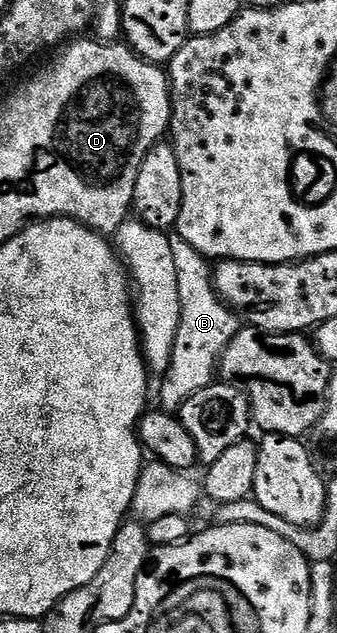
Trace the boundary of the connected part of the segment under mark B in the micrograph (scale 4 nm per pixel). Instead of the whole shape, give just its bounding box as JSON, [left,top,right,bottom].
[160,232,240,412]

